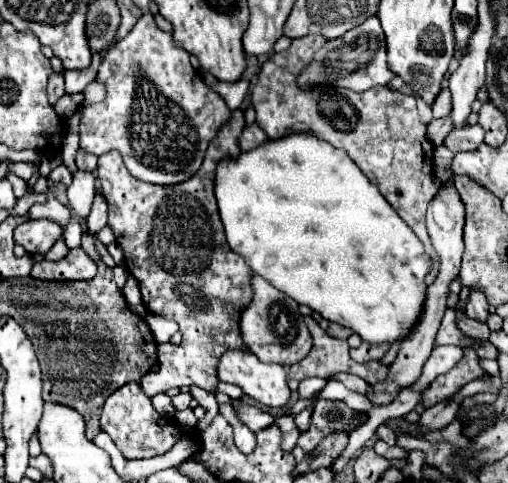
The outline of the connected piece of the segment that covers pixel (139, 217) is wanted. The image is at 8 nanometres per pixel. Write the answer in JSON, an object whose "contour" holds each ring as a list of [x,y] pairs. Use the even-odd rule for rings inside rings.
{"contour":[[[235,110],[233,120],[207,148],[197,176],[185,184],[153,186],[129,176],[121,154],[107,152],[99,158],[101,192],[109,204],[109,226],[125,256],[125,268],[137,278],[143,304],[149,312],[173,318],[179,324],[183,342],[175,350],[159,350],[159,370],[141,378],[143,392],[155,396],[169,388],[187,384],[217,392],[217,364],[227,350],[245,350],[239,332],[241,310],[253,300],[251,268],[237,256],[223,232],[217,210],[213,172],[225,158],[239,156],[239,136],[245,126],[243,112]]]}

